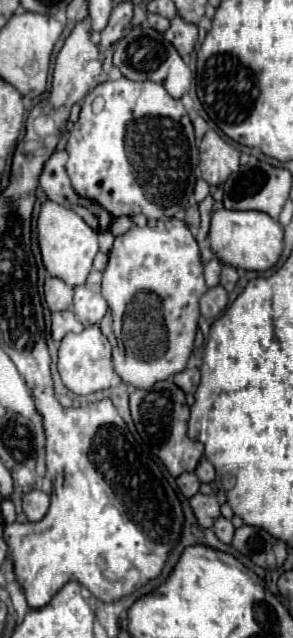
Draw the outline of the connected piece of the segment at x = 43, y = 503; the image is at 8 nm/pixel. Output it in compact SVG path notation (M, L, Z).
M30 490L26 496L24 496L24 502L22 502L22 508L24 508L24 514L28 516L30 522L38 522L44 518L46 510L50 506L50 496L42 490Z

